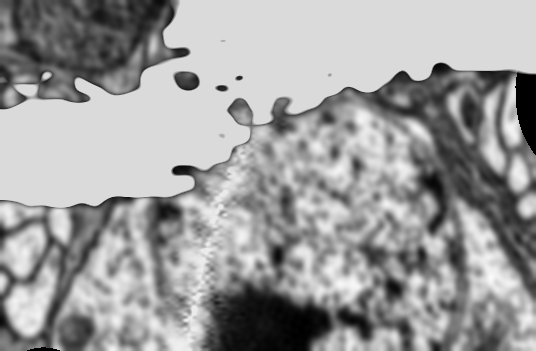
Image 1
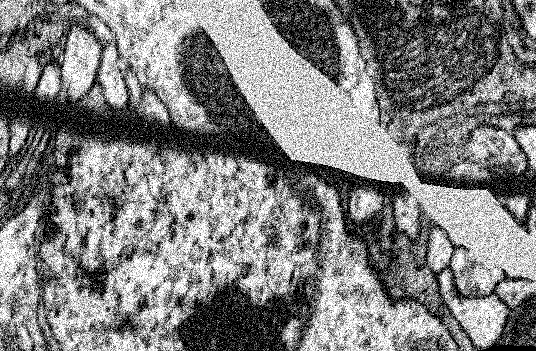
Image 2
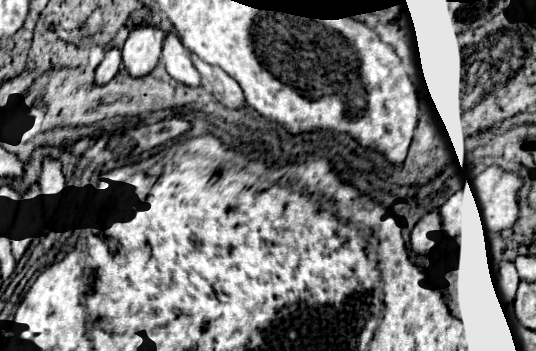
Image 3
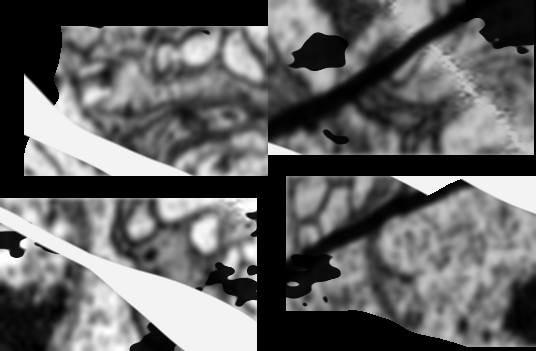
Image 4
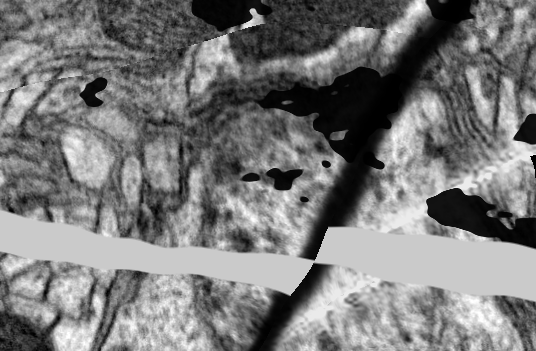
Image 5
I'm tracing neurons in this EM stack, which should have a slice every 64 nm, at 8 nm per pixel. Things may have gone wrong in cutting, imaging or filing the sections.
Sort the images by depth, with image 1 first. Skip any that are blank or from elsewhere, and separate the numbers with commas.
1, 5, 2, 3, 4

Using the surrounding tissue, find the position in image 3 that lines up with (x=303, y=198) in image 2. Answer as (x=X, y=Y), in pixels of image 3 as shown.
(x=360, y=219)

